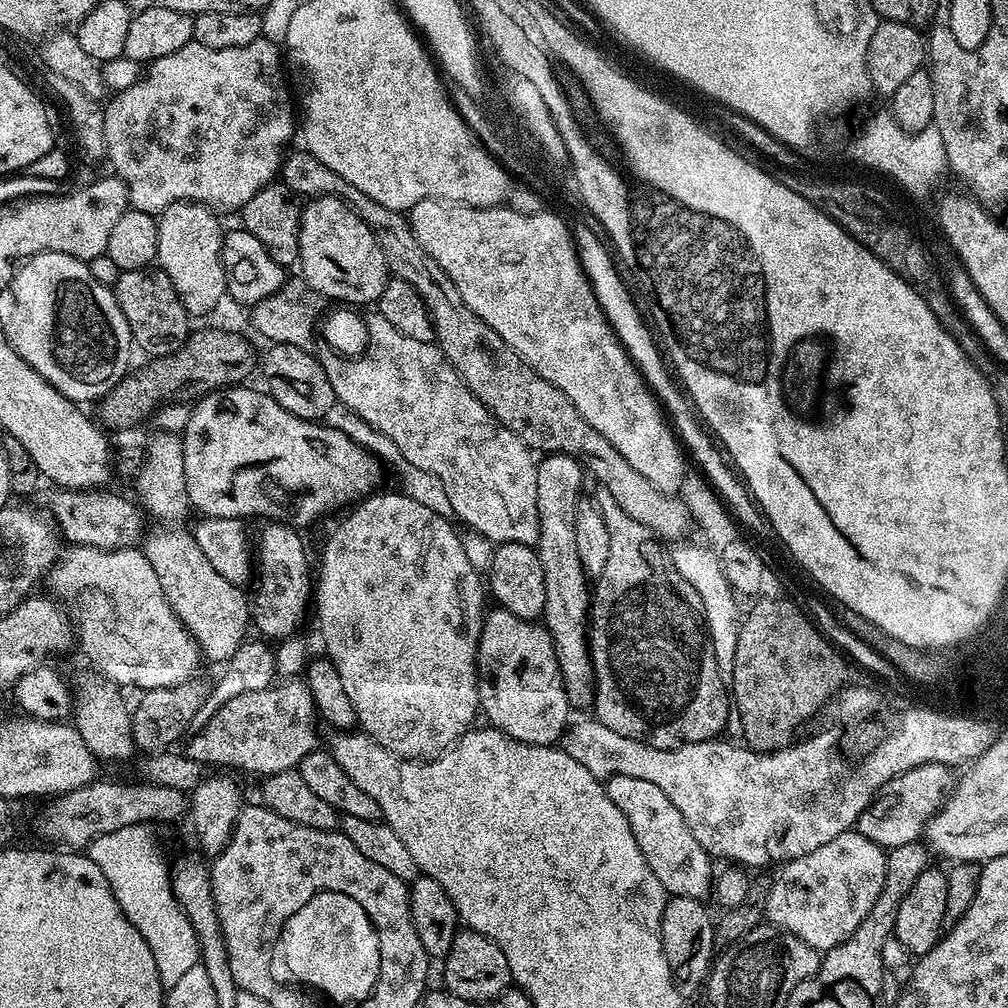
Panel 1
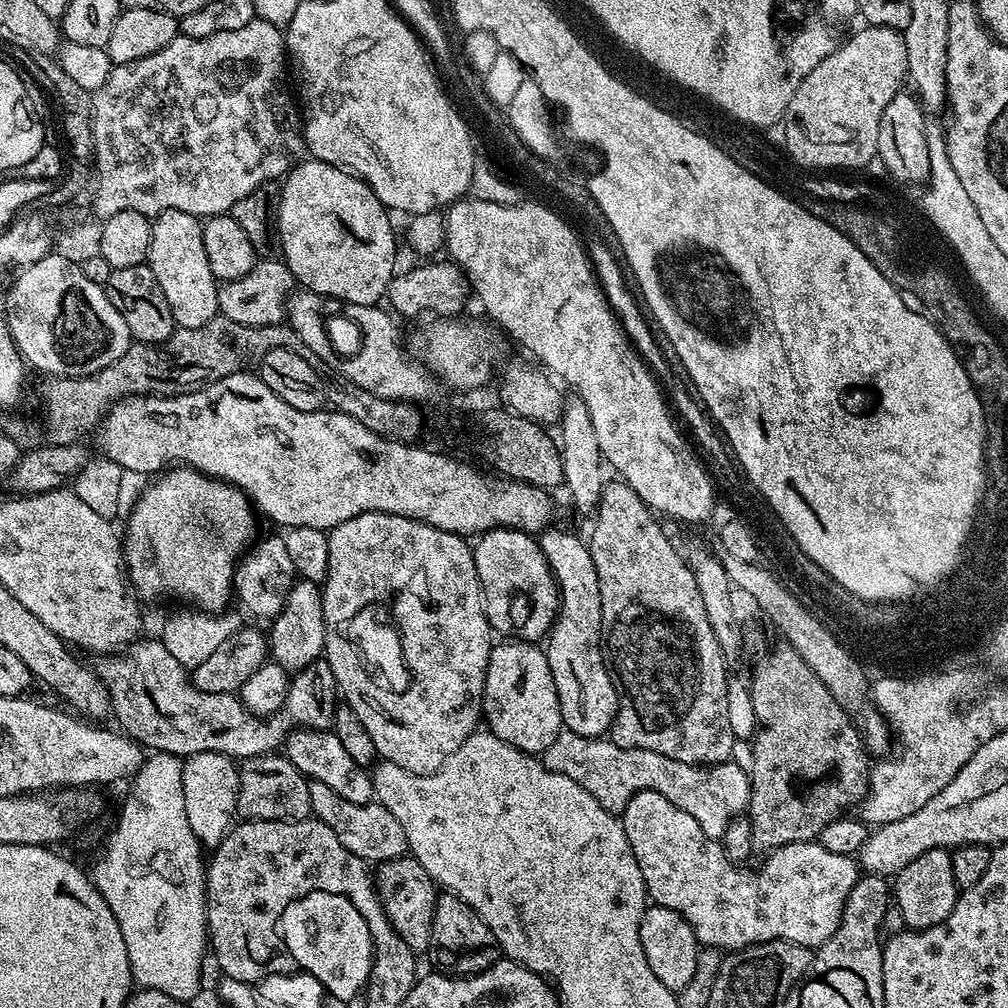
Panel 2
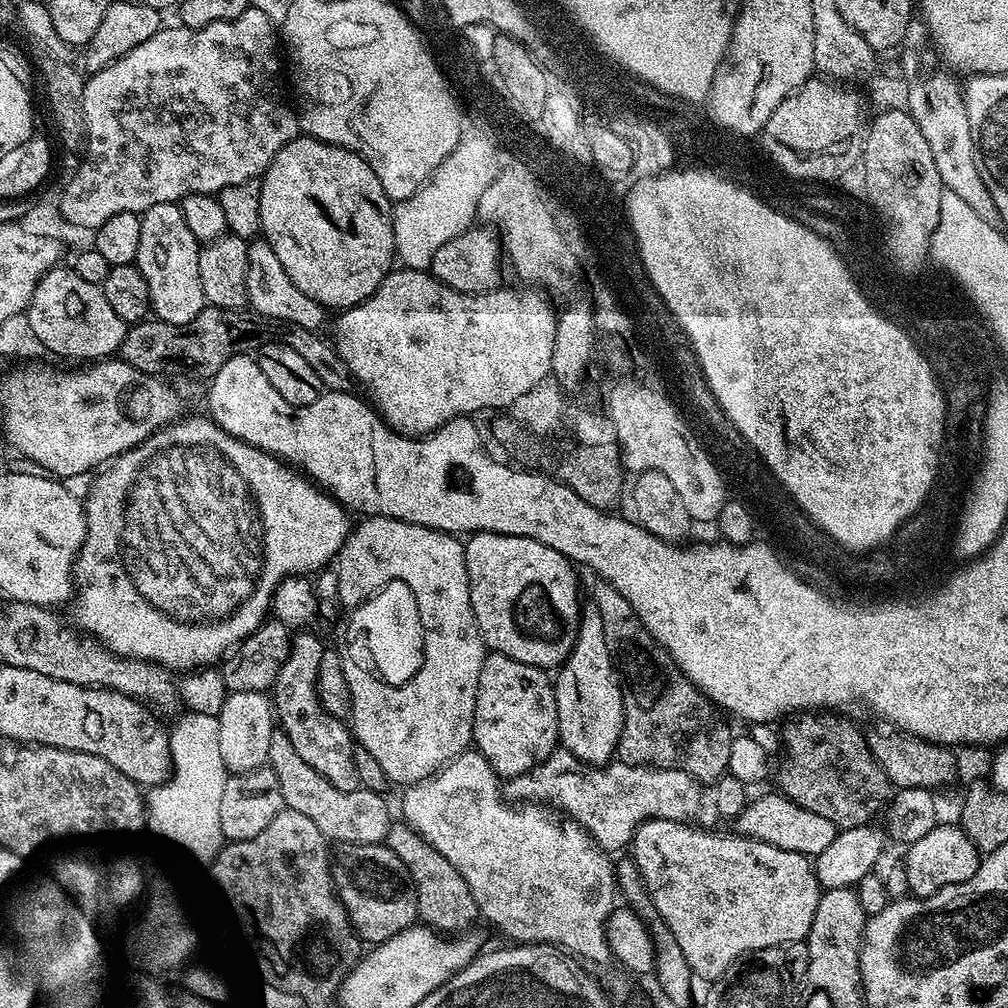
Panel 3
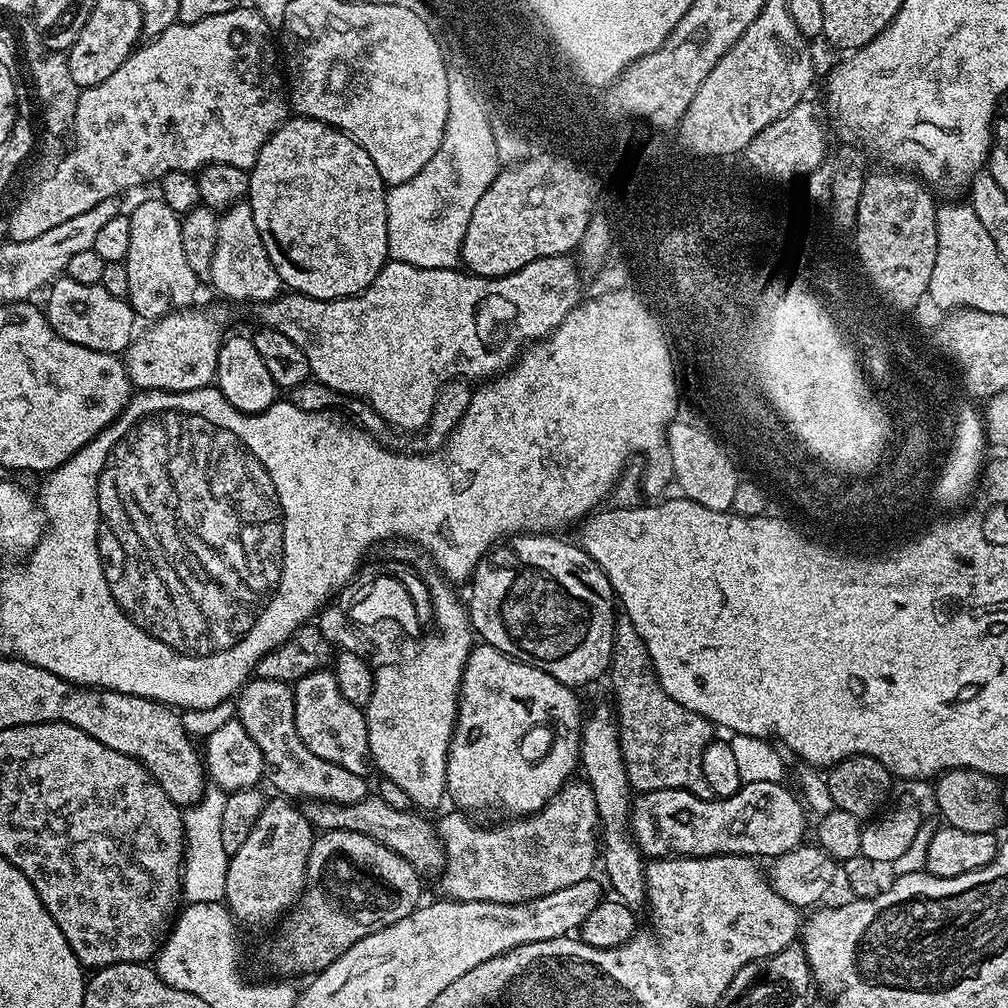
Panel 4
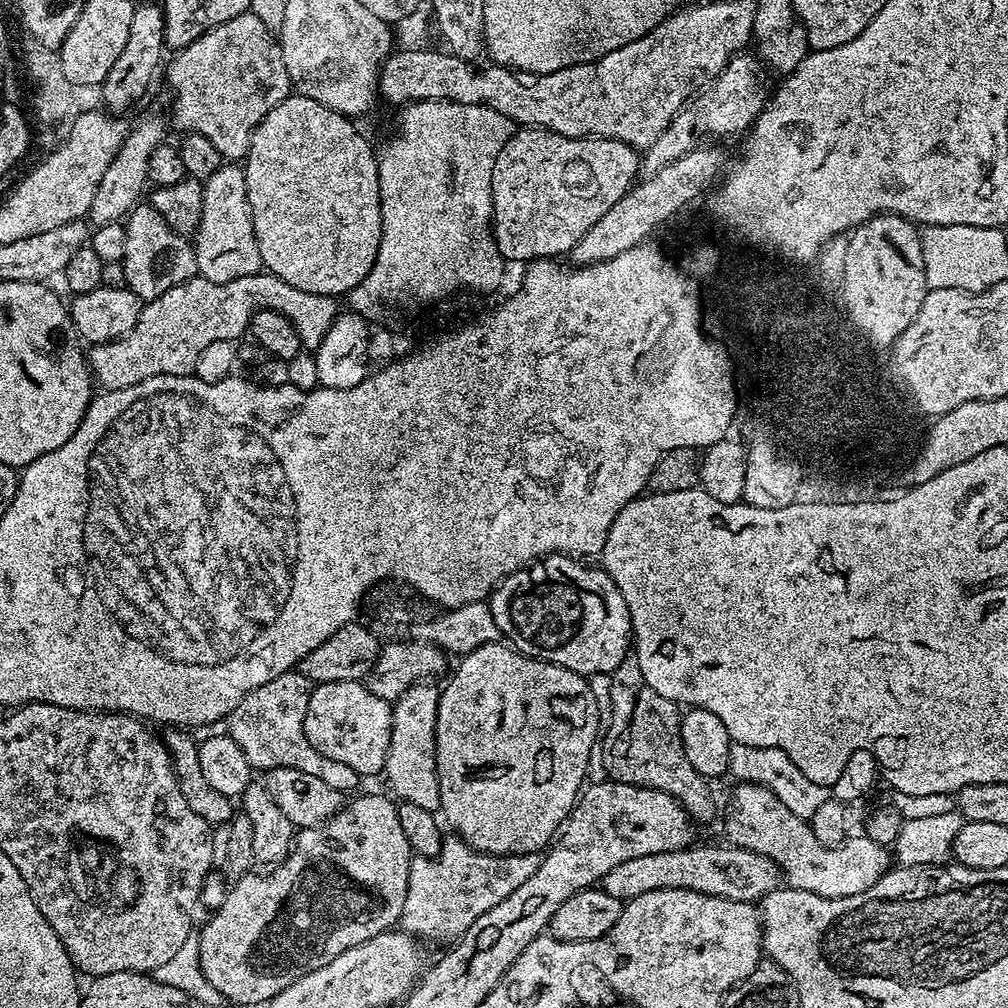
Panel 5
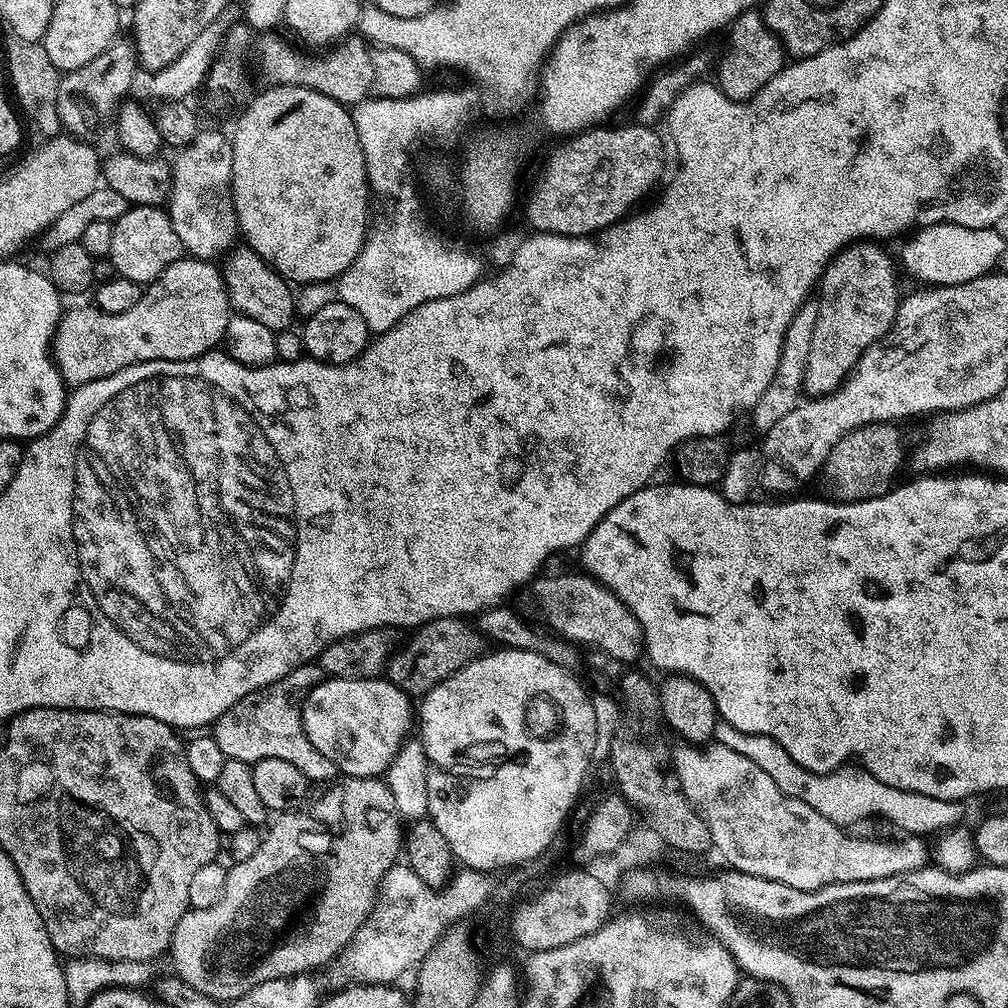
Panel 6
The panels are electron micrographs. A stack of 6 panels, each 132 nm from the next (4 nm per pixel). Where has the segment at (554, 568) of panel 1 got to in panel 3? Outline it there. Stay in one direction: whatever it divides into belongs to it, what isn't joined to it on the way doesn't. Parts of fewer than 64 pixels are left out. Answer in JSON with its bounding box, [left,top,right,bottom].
[554,602,624,766]

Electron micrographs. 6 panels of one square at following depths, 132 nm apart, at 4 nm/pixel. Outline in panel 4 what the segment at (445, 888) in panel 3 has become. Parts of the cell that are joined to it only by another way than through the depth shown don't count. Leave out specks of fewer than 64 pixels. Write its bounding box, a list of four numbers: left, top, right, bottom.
[302,794,446,874]

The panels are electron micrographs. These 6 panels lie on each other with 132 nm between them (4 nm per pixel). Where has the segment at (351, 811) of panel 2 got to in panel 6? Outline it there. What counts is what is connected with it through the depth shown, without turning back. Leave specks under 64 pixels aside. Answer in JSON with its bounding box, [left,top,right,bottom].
[211,662,338,782]

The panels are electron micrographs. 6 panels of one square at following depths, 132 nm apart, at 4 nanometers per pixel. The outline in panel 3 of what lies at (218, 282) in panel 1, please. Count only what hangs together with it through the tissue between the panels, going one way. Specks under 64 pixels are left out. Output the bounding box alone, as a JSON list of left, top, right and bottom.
[135,203,204,324]

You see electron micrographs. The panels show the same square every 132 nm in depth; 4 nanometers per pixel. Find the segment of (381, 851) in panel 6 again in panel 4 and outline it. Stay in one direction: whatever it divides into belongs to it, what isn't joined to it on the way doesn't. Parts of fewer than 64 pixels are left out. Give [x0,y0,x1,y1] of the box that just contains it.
[268,830,421,974]

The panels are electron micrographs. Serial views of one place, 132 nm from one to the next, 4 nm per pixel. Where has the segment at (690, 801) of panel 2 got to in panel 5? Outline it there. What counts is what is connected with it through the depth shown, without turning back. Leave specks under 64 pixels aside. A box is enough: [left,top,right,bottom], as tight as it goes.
[398,838,541,940]

